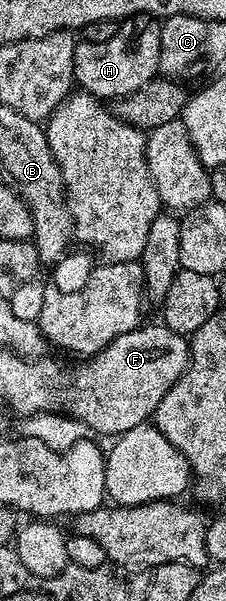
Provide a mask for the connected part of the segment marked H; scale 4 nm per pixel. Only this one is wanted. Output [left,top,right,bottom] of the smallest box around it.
[75,17,162,101]

